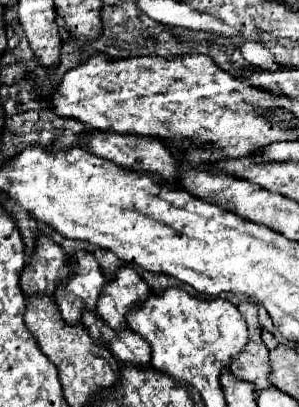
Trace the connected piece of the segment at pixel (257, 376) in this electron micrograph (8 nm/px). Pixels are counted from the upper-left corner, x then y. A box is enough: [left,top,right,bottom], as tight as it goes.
[231,300,271,390]

